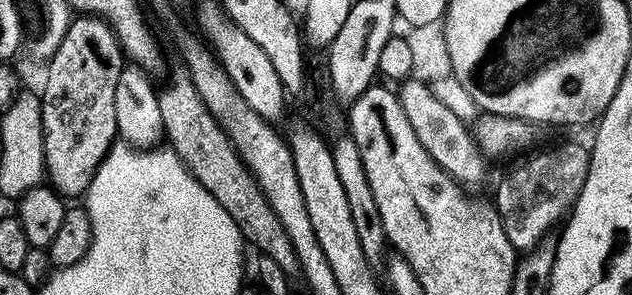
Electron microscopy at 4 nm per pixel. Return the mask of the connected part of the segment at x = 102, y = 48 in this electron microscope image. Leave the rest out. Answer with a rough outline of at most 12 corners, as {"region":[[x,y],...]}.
{"region":[[69,21],[40,94],[44,173],[87,194],[117,141],[126,65],[104,21]]}

